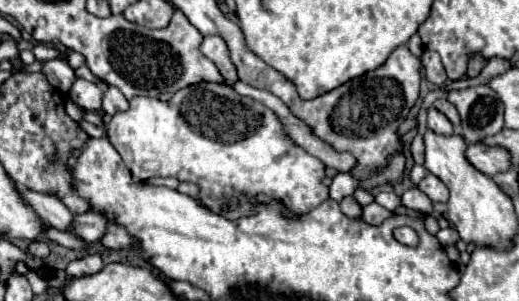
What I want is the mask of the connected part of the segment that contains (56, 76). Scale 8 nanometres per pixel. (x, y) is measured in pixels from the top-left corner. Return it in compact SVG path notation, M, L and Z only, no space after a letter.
M53 59L53 61L45 61L43 63L43 75L49 79L49 83L59 89L61 93L69 93L75 77L75 69L69 67L67 61L63 59Z

